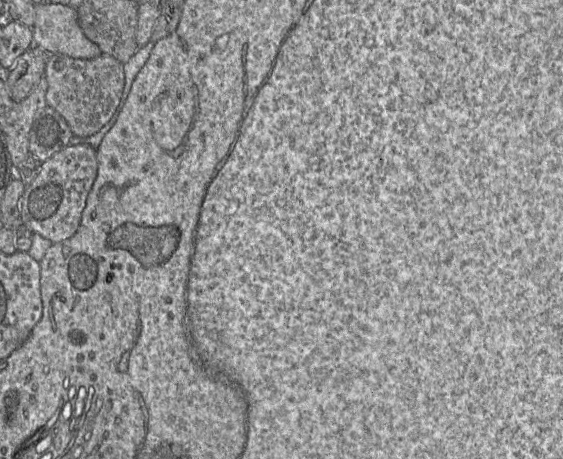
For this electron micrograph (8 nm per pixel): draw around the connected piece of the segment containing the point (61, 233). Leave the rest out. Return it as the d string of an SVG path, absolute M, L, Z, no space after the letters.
M88 144L68 145L42 162L35 179L25 187L19 222L52 243L72 237L80 224L87 196L97 175L96 150Z

